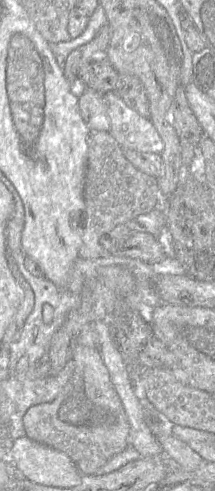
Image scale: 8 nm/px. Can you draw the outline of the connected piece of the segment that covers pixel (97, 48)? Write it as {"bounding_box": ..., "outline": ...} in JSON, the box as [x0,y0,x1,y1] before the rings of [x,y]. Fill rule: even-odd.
{"bounding_box":[63,24,111,82],"outline":[[[106,24],[99,29],[94,38],[88,43],[74,49],[66,58],[63,73],[68,81],[72,82],[77,78],[81,67],[100,56],[105,56],[111,32]]]}

